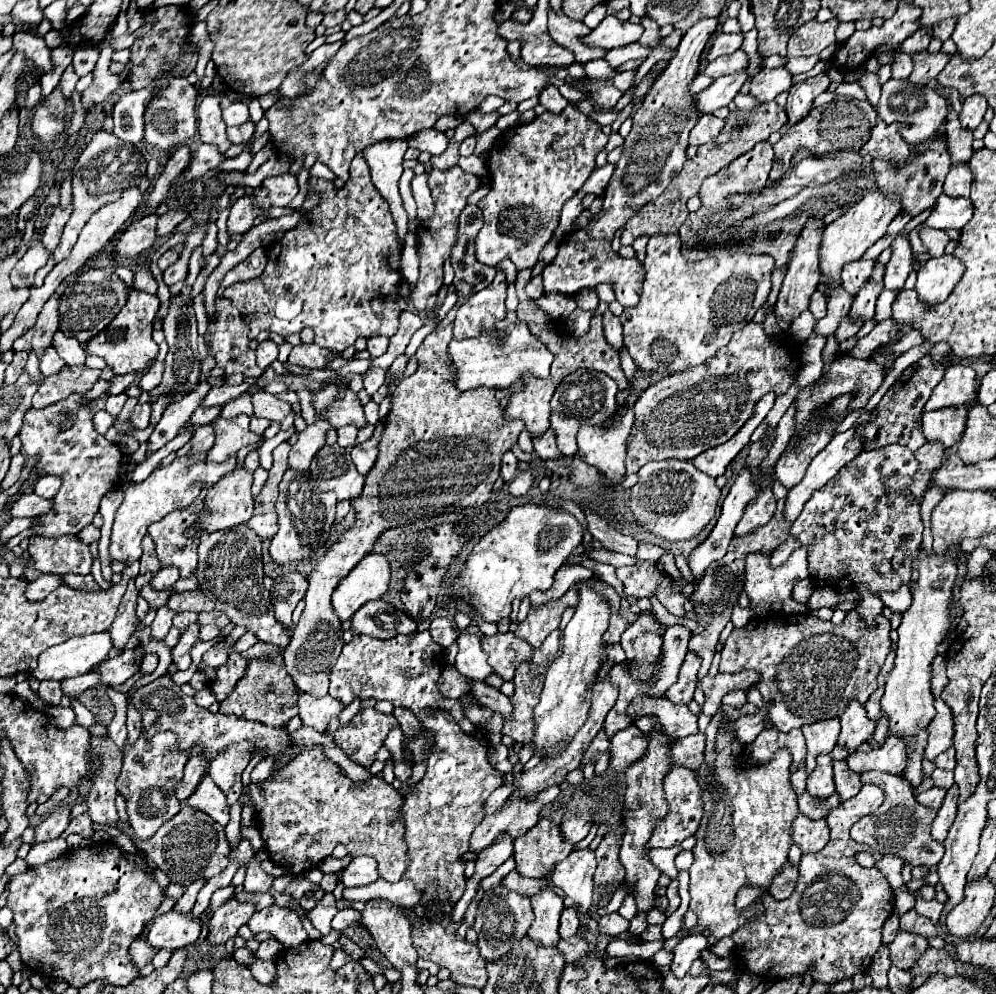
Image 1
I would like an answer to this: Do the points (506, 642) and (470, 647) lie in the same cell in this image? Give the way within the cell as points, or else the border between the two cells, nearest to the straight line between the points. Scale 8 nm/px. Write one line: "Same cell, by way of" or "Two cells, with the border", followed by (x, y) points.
Two cells, with the border (481, 636), (481, 649), (483, 649), (483, 651), (485, 651), (485, 653), (488, 655), (489, 665), (493, 668), (494, 673)

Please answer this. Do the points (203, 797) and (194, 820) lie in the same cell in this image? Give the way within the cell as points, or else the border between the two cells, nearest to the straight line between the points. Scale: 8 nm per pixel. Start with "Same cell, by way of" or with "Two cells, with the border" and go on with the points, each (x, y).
Two cells, with the border (184, 803), (199, 811), (204, 811), (209, 817), (212, 817), (219, 823), (221, 827), (225, 828)

